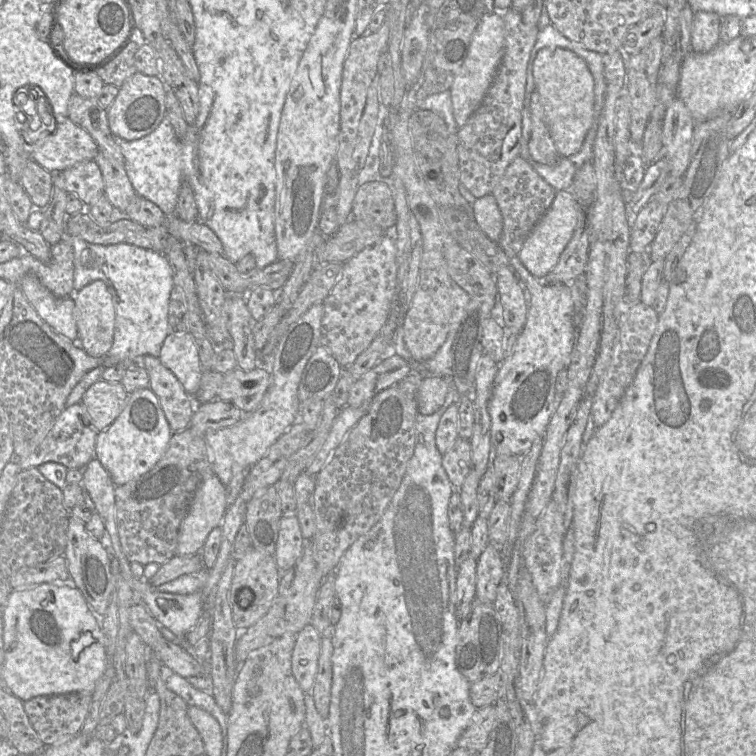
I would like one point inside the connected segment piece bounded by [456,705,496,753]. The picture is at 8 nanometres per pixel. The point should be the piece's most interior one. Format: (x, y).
(475, 736)

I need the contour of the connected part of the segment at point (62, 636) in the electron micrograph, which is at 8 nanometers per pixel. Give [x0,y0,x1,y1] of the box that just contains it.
[2,584,107,702]

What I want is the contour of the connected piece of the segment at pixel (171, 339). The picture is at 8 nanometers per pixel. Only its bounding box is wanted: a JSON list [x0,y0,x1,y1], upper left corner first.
[158,332,203,398]

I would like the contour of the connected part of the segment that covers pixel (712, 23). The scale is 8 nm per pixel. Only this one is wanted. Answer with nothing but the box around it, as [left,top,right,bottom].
[691,11,722,53]

